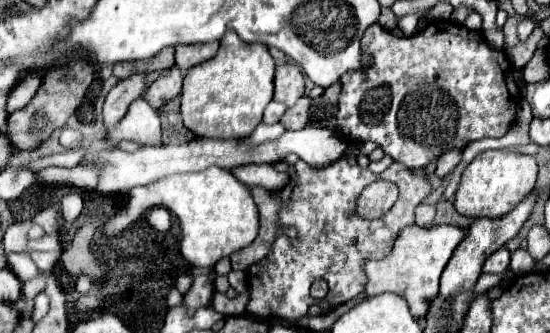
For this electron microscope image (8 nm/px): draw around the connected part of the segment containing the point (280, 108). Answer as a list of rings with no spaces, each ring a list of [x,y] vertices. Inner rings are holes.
[[[272,100],[272,102],[266,106],[266,110],[264,110],[264,122],[266,122],[266,124],[274,124],[274,122],[280,120],[280,116],[282,116],[284,112],[286,112],[286,106]]]

